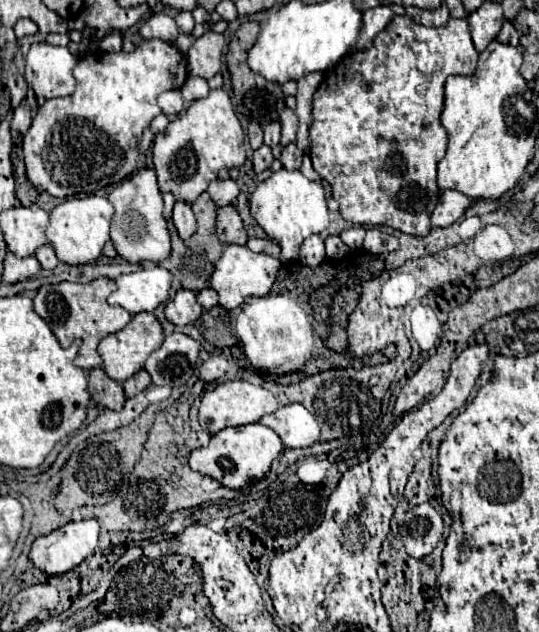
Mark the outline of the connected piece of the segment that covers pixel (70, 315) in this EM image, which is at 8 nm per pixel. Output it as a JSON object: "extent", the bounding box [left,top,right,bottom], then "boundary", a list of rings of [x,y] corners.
{"extent":[35,278,131,370],"boundary":[[[97,278],[87,284],[73,284],[73,282],[59,282],[53,286],[41,286],[35,296],[35,312],[53,328],[53,334],[61,340],[61,344],[69,346],[75,338],[81,338],[83,344],[75,358],[75,364],[83,370],[99,368],[103,364],[101,356],[97,354],[97,344],[107,334],[119,332],[131,320],[131,314],[121,306],[107,304],[107,296],[117,288],[117,284],[109,278]]]}

